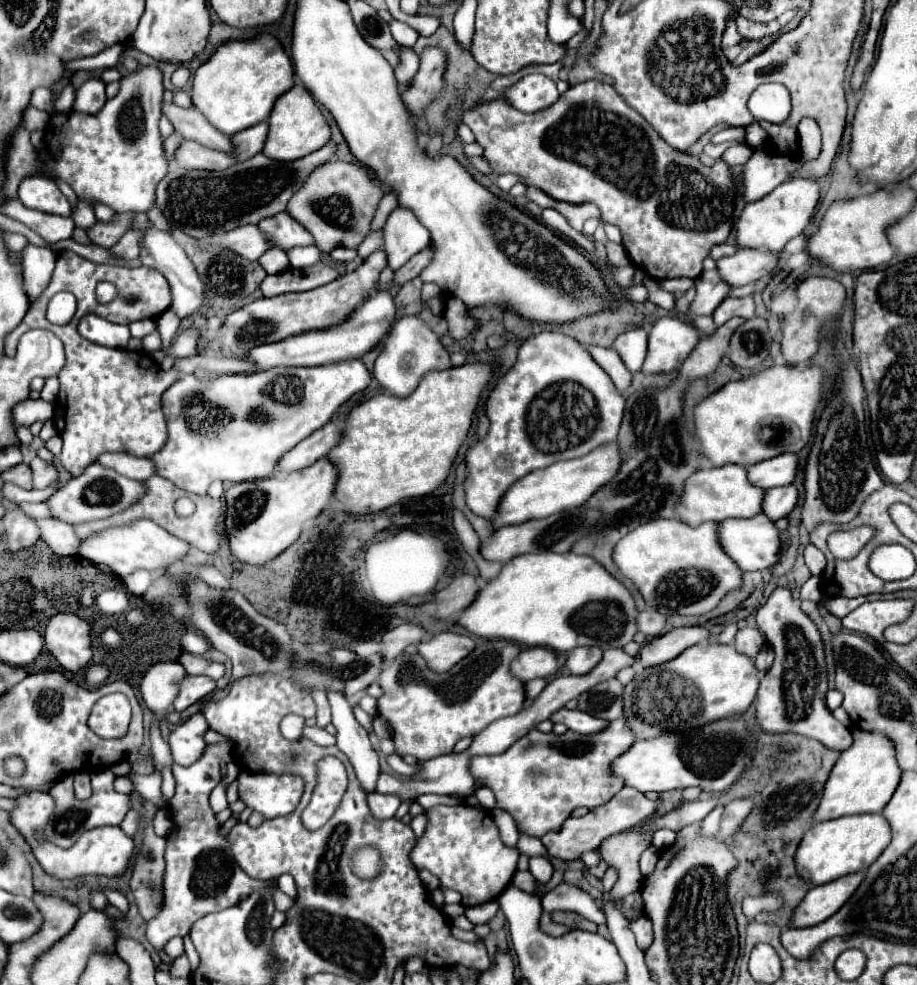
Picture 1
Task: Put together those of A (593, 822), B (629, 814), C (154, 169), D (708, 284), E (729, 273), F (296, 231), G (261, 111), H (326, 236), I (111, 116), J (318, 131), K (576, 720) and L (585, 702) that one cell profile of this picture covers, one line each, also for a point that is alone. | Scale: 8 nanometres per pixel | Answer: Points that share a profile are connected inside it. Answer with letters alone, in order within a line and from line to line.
A B
C I
D
E
F
G
H
J
K
L

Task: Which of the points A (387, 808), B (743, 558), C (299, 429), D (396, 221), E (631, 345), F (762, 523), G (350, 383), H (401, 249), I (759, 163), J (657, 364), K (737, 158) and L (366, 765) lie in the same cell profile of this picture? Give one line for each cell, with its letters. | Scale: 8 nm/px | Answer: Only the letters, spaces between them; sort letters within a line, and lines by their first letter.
A
B F
C G
D H
E
I
J
K
L

